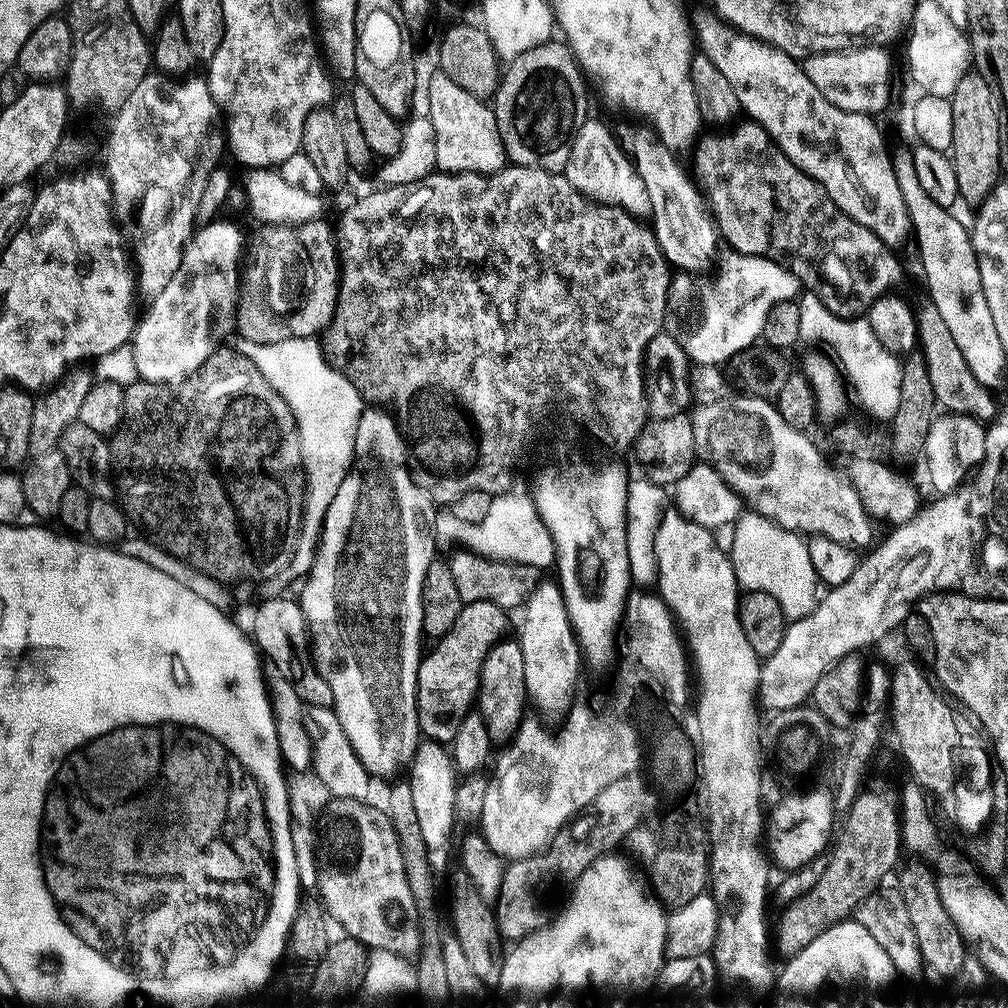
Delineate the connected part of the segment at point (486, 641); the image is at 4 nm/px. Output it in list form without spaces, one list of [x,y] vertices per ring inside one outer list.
[[[464,604],[454,626],[445,636],[431,645],[432,652],[423,653],[420,669],[416,675],[416,713],[420,731],[429,741],[451,742],[456,736],[458,726],[470,711],[468,703],[475,701],[480,687],[480,667],[486,654],[505,635],[508,628],[509,613],[495,604]]]

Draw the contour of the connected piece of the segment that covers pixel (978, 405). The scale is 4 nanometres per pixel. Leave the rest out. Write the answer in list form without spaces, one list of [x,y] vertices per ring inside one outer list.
[[[933,306],[919,309],[918,327],[920,330],[918,344],[925,356],[926,370],[929,371],[937,405],[948,414],[970,416],[973,420],[981,422],[991,421],[998,411],[998,403],[996,404],[995,398],[992,397],[995,395],[974,378],[962,356],[962,351],[954,342],[953,335],[950,334],[949,327],[938,310]]]

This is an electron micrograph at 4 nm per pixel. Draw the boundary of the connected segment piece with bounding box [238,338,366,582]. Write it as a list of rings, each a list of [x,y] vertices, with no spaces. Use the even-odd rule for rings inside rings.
[[[241,339],[238,344],[238,351],[262,370],[266,382],[282,394],[282,398],[290,406],[294,418],[298,422],[298,434],[302,442],[302,462],[304,463],[304,479],[306,481],[306,493],[304,502],[304,523],[300,533],[301,548],[296,551],[292,559],[292,567],[282,573],[283,579],[303,581],[312,570],[312,562],[316,559],[316,548],[312,547],[320,539],[320,529],[324,527],[324,515],[334,502],[334,494],[338,494],[338,486],[342,486],[340,476],[346,478],[346,474],[353,467],[356,451],[356,431],[360,415],[363,414],[366,404],[360,399],[358,390],[350,387],[348,379],[342,375],[337,368],[332,367],[325,356],[323,347],[315,339],[287,340],[277,344],[255,344],[246,339]]]

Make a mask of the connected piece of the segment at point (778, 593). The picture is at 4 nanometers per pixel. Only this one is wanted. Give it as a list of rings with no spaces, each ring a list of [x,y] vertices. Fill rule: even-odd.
[[[743,513],[736,521],[732,548],[728,550],[737,585],[747,591],[770,594],[782,606],[785,619],[789,621],[806,617],[815,608],[820,590],[807,543],[761,514],[749,513]]]

